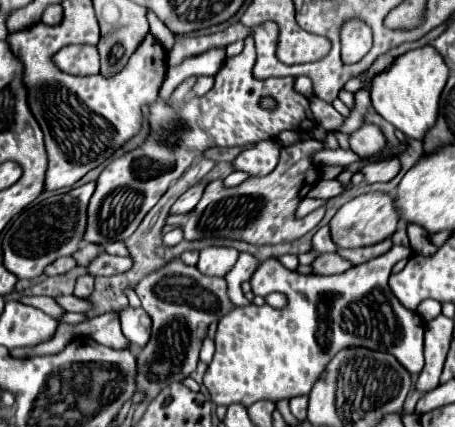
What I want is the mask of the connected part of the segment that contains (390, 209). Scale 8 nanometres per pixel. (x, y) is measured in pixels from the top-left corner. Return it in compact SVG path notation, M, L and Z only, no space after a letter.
M369 192L343 204L339 212L333 216L329 226L331 226L331 238L337 248L365 248L389 238L399 226L399 214L395 210L391 194Z

